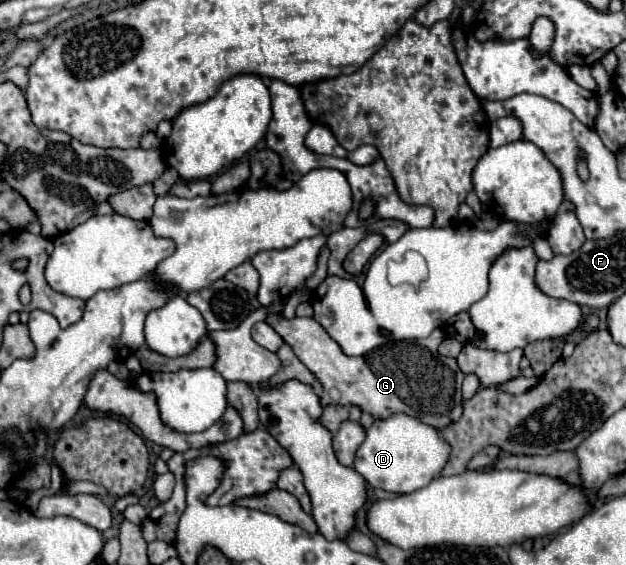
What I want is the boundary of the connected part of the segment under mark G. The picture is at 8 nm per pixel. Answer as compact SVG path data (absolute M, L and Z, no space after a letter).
M271 313L267 323L291 345L299 361L321 383L321 405L355 405L375 419L387 419L391 413L405 413L437 431L443 431L463 415L463 373L451 357L433 355L415 341L389 343L367 355L349 357L315 319L295 317L287 321L279 313Z

